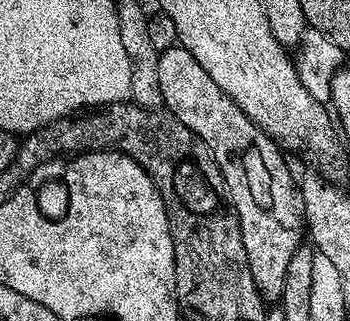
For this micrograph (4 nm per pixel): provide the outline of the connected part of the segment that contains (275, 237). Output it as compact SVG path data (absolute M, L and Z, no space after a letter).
M175 44L159 53L158 71L162 106L174 114L180 124L192 128L192 132L196 132L196 136L204 140L204 144L213 154L214 163L222 174L228 201L240 220L240 232L244 240L244 252L248 252L248 268L252 268L252 280L256 280L256 288L263 300L270 304L277 303L284 292L284 276L288 273L292 252L303 245L306 230L302 191L282 159L283 151L273 138L268 137L255 122L248 120L244 112L240 112L238 105L225 92L216 88L212 76L208 76L208 72L204 72L204 68L196 64L196 56L188 53L182 45Z

